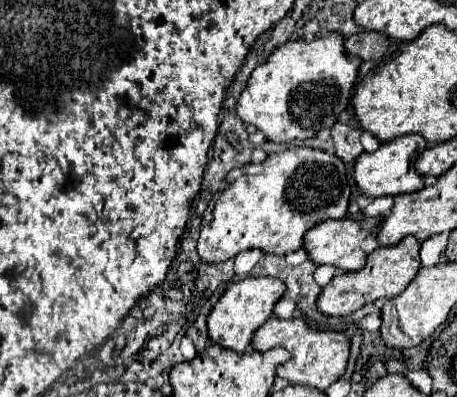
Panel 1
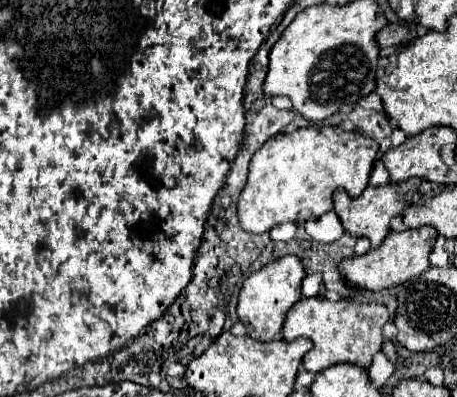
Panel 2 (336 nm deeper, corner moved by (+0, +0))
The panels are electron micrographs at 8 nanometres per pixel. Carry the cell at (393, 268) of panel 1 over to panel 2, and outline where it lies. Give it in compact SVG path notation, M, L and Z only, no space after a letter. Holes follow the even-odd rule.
M429 225L419 229L407 229L401 233L389 233L381 247L367 251L361 257L349 257L339 263L341 277L357 289L369 289L369 291L383 291L395 285L405 283L411 277L417 277L429 269L429 253L435 245L437 231Z

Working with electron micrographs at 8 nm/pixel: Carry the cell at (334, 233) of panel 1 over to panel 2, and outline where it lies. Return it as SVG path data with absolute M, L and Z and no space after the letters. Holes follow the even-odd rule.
M409 179L403 183L389 183L385 187L367 187L359 197L351 199L343 189L337 189L333 195L333 211L337 213L337 217L343 223L345 233L353 235L353 237L367 237L371 241L371 249L379 247L383 243L383 239L389 233L389 221L403 213L407 201L417 193L421 179Z

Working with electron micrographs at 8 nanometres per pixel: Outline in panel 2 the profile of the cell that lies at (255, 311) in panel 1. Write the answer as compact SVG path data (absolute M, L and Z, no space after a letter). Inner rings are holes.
M281 257L263 269L255 271L245 279L239 291L239 303L237 303L237 317L245 325L247 335L257 341L271 341L275 335L279 335L285 313L301 299L301 279L305 277L303 265L297 257Z

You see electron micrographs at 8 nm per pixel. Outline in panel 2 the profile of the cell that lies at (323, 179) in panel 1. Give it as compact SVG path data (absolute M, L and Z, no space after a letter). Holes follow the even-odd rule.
M305 127L289 135L271 137L251 159L249 179L237 201L243 231L267 233L281 223L305 223L333 207L333 191L345 187L349 197L359 197L367 187L377 143L361 133L339 127Z

